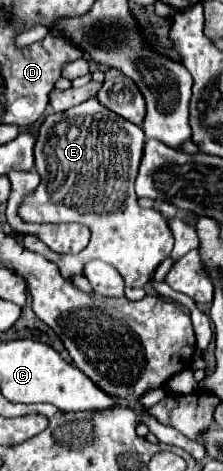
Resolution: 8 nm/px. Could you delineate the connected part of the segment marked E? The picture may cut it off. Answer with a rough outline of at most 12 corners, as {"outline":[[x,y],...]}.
{"outline":[[88,99],[44,119],[20,217],[90,243],[24,247],[64,277],[92,259],[144,287],[172,251],[134,179],[144,131]]}

